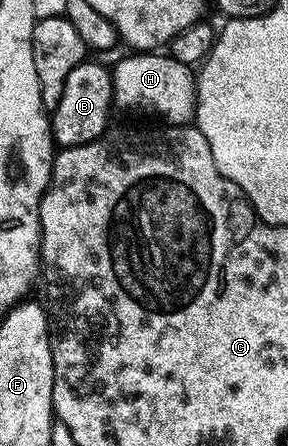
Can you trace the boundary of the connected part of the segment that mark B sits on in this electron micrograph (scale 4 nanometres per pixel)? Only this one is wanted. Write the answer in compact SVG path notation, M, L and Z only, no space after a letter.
M83 61L68 73L64 93L60 93L60 101L52 113L52 134L59 148L79 147L107 134L106 122L110 119L110 107L114 103L114 77L109 66L90 62Z

